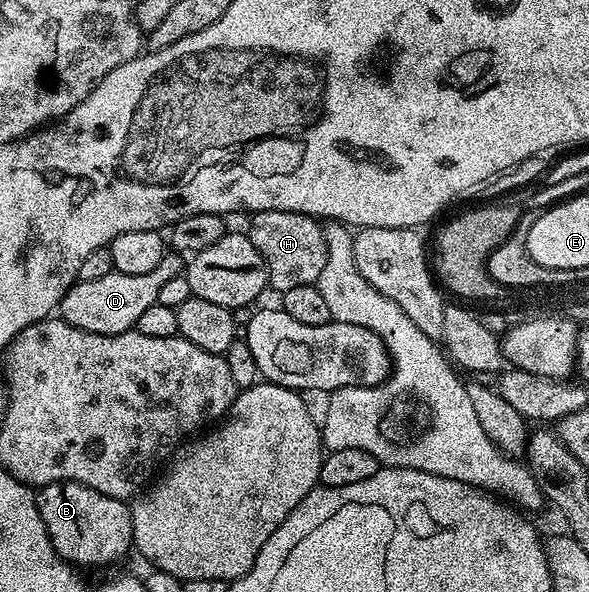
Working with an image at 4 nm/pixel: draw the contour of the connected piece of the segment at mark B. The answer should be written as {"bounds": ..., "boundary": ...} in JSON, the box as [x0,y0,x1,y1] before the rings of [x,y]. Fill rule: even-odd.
{"bounds":[36,482,134,567],"boundary":[[[53,482],[41,487],[36,494],[40,520],[44,520],[44,528],[61,557],[75,567],[82,566],[110,566],[118,562],[126,553],[131,553],[134,537],[132,536],[132,520],[130,506],[121,498],[104,496],[92,488],[79,482]]]}

